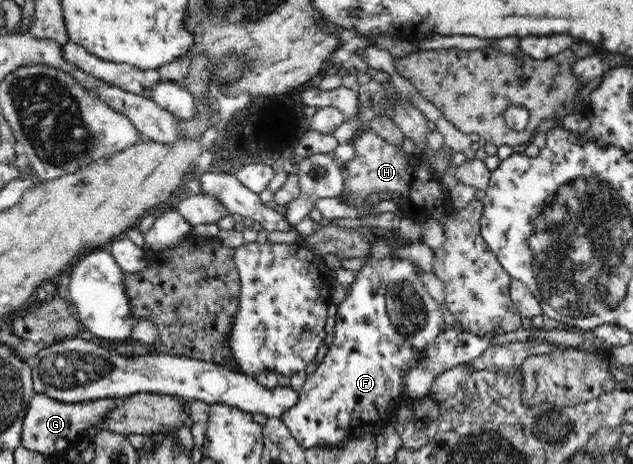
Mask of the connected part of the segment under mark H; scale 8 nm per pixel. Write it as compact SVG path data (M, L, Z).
M364 129L354 137L352 144L355 156L342 163L343 189L341 198L354 207L360 207L370 200L370 194L381 196L381 200L393 200L401 208L402 217L412 220L437 220L444 225L446 238L434 252L434 268L432 271L438 280L444 283L444 306L456 318L462 331L476 336L502 335L522 328L523 317L510 297L511 277L498 262L498 258L489 249L481 235L480 218L482 218L482 200L472 199L464 208L454 209L450 192L440 185L440 174L429 164L422 163L422 156L408 155L400 145L394 145L383 139L376 131Z

